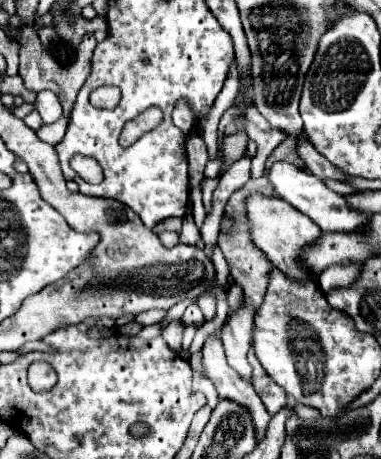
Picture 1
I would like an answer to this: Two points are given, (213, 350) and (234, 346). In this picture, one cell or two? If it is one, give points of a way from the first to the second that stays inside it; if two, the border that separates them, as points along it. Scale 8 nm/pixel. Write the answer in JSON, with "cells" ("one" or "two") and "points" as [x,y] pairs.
{"cells":"two","points":[[221,339],[229,366],[233,368],[234,371],[237,371],[237,374],[243,380],[252,383]]}

